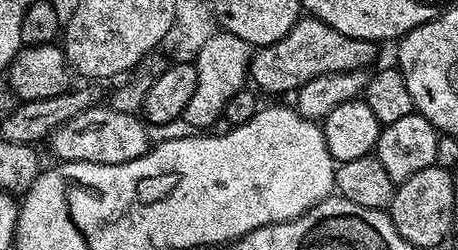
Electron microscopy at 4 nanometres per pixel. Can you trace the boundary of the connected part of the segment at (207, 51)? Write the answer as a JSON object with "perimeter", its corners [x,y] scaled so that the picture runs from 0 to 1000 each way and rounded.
{"perimeter":[[[474,124],[448,168],[424,248],[430,264],[430,328],[426,372],[397,460],[406,496],[450,520],[483,476],[496,404],[539,332],[548,220],[550,184],[504,128]]]}

